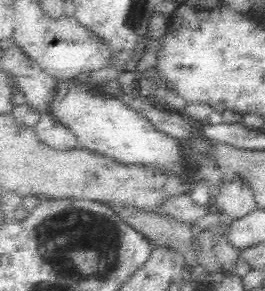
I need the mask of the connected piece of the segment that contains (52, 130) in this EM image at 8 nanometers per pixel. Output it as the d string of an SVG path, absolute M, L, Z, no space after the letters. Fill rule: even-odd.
M40 110L39 120L33 128L35 136L44 145L56 150L76 148L76 138L65 127L49 116L46 110Z

